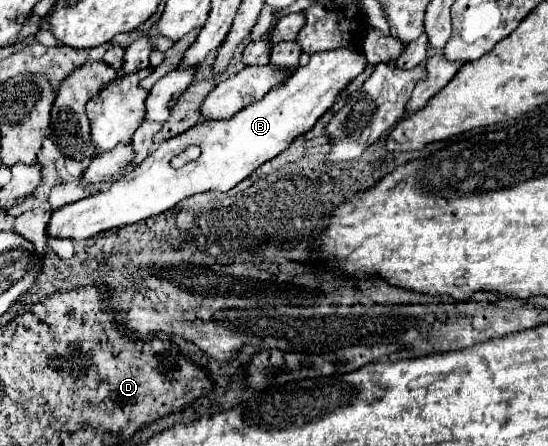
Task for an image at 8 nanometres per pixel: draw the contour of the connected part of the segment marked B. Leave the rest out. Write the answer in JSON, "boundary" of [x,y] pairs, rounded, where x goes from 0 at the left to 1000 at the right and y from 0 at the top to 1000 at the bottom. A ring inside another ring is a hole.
{"boundary":[[[670,72],[651,90],[641,94],[637,103],[626,108],[611,108],[611,112],[597,112],[597,117],[578,117],[568,126],[560,148],[546,148],[531,179],[524,179],[513,197],[505,197],[502,206],[491,206],[480,224],[443,242],[440,251],[432,251],[429,260],[414,265],[414,269],[374,269],[367,278],[356,278],[352,287],[345,287],[341,296],[290,323],[246,381],[239,381],[235,390],[228,390],[221,404],[206,408],[199,426],[192,430],[177,430],[162,444],[151,444],[144,453],[133,457],[119,457],[115,466],[100,471],[89,498],[89,516],[86,525],[97,534],[130,534],[130,538],[148,538],[148,534],[166,534],[181,520],[214,511],[214,507],[228,507],[228,502],[246,502],[257,498],[272,484],[286,484],[308,466],[316,466],[323,453],[330,453],[334,444],[345,444],[352,435],[363,430],[414,430],[425,417],[432,417],[440,404],[447,404],[462,381],[469,381],[476,368],[498,359],[505,345],[513,345],[516,336],[524,336],[531,327],[531,318],[553,300],[560,300],[575,274],[597,251],[604,247],[604,238],[615,229],[615,220],[622,215],[622,206],[666,157],[670,148],[670,130],[662,121],[662,90],[666,90]],[[345,327],[363,327],[367,345],[363,354],[334,368],[330,377],[316,377],[312,359],[319,350],[327,350],[330,341],[338,341]]]}

